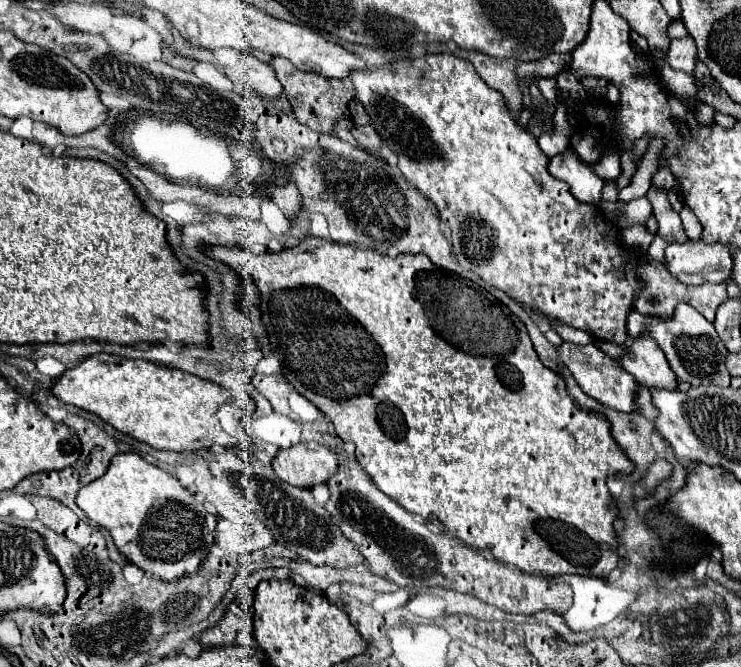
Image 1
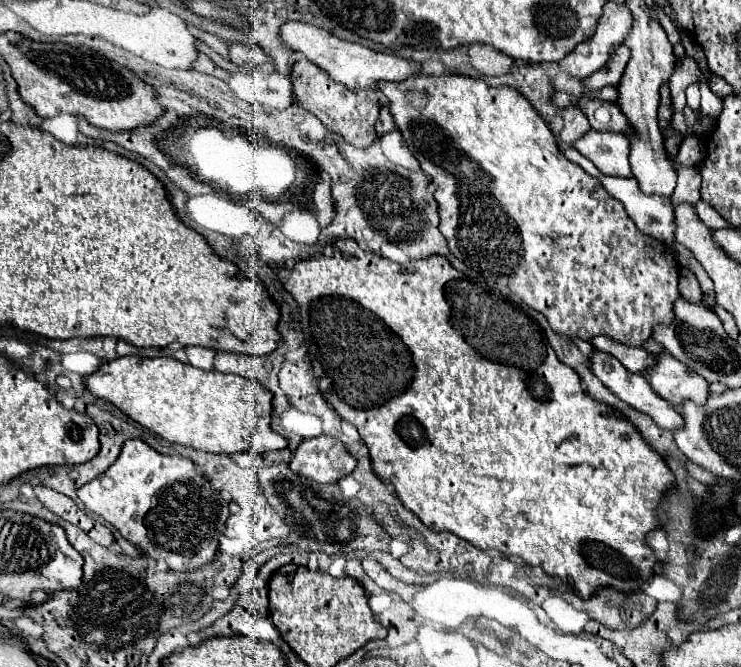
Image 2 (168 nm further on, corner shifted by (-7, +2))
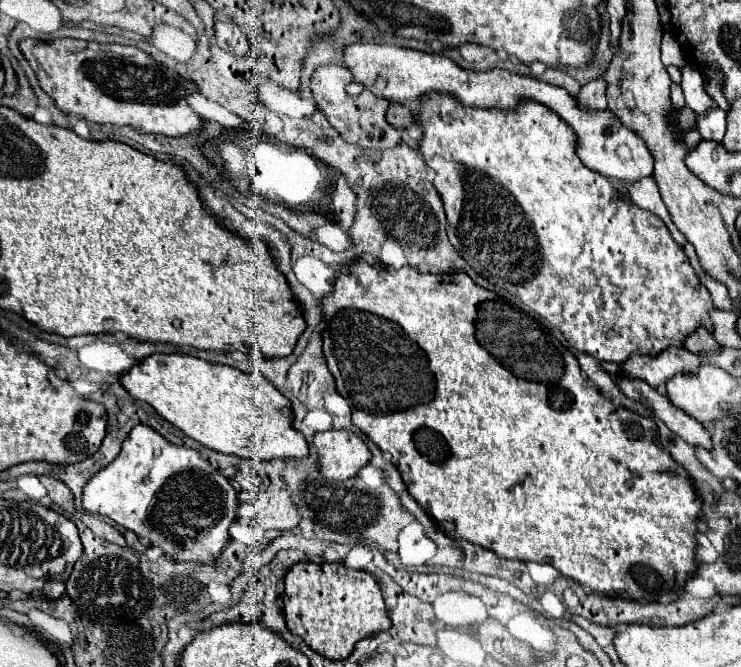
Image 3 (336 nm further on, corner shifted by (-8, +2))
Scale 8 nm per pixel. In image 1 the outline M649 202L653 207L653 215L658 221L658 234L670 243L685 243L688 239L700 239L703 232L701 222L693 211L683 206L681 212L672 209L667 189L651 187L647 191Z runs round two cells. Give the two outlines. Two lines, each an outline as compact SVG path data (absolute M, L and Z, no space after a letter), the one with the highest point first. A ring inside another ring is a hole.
M651 187L646 196L653 207L653 215L658 221L658 234L670 243L685 243L689 237L685 233L679 212L672 209L670 205L667 189Z
M684 205L681 212L679 212L679 216L681 218L683 228L685 228L687 237L689 237L689 239L700 239L703 227L701 226L701 222L699 222L698 217L693 214L693 211L691 211L687 205Z

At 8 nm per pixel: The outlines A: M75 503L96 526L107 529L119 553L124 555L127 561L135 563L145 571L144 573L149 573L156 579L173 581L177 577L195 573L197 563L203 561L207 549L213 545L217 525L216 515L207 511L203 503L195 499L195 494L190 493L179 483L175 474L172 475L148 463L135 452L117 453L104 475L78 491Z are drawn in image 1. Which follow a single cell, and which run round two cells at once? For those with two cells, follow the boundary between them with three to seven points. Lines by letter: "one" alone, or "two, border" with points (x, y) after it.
A: one

